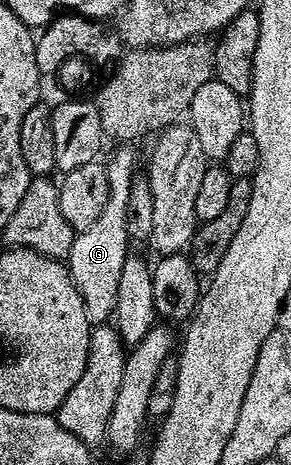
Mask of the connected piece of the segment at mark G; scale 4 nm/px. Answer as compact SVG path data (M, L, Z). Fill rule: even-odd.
M122 147L111 161L105 162L108 179L108 203L104 211L100 211L100 219L92 223L92 227L81 230L75 236L68 268L80 295L84 299L84 307L88 311L91 326L107 324L114 316L116 307L116 291L120 287L120 271L124 271L124 263L128 256L126 245L130 236L126 230L126 208L130 198L130 186L135 176L133 148Z

